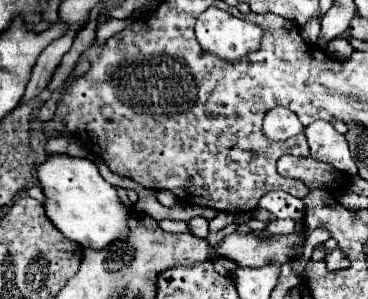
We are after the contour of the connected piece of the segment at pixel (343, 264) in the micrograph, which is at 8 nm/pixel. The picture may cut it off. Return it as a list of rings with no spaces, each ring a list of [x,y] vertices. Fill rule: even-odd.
[[[334,248],[334,250],[326,252],[324,262],[326,262],[326,268],[328,268],[330,272],[344,270],[344,268],[348,268],[348,266],[350,266],[350,260],[346,258],[346,254],[344,254],[340,248]]]

